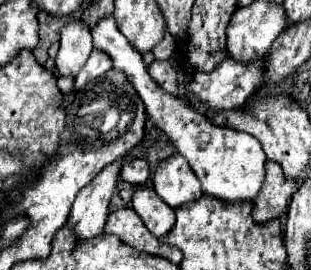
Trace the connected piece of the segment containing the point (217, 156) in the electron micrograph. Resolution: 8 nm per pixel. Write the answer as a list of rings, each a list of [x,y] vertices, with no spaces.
[[[105,17],[93,27],[93,47],[101,53],[107,53],[113,61],[113,69],[125,71],[129,75],[129,81],[133,89],[143,99],[151,121],[171,139],[171,143],[177,147],[177,151],[189,161],[191,169],[195,171],[197,179],[201,181],[203,193],[221,199],[225,203],[237,203],[237,201],[255,201],[257,193],[261,191],[261,185],[265,181],[265,153],[261,149],[261,143],[243,131],[235,131],[229,127],[215,127],[205,115],[201,115],[195,107],[185,105],[181,97],[173,97],[165,93],[147,73],[141,55],[129,41],[121,35],[117,29],[113,17]]]

